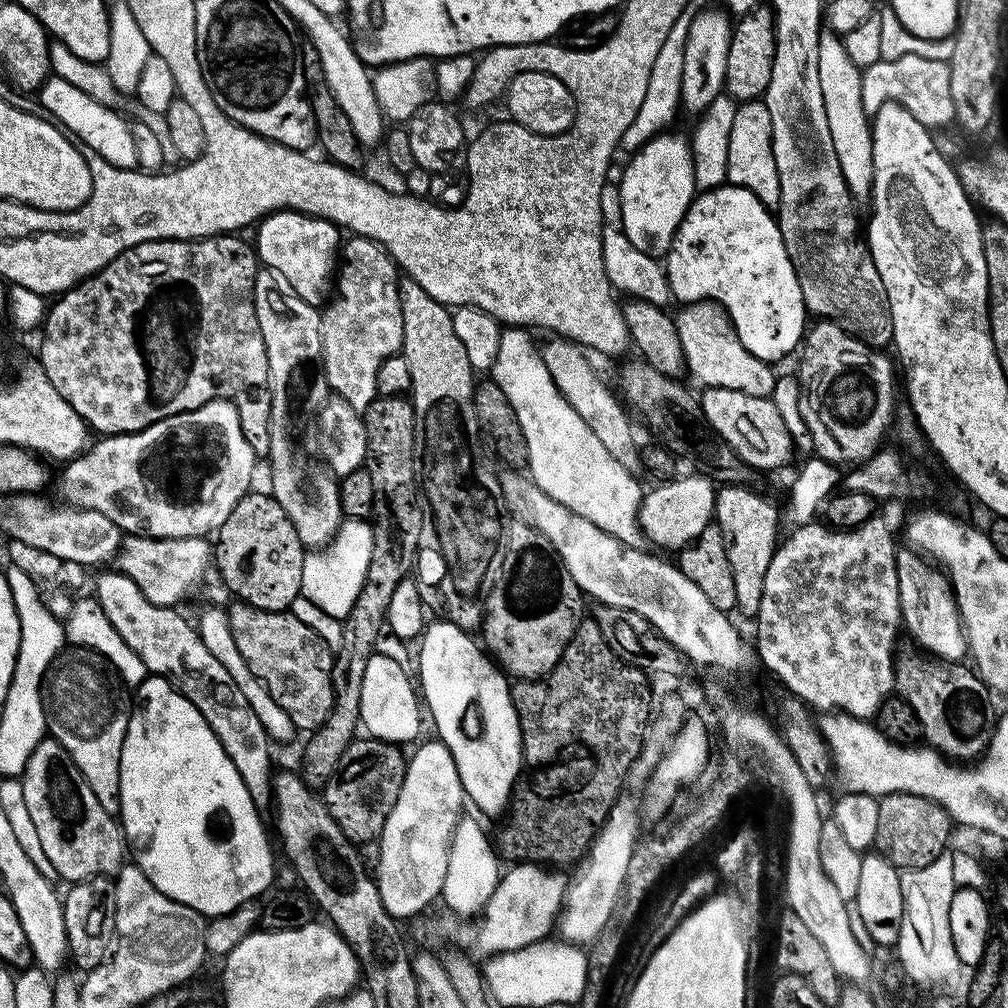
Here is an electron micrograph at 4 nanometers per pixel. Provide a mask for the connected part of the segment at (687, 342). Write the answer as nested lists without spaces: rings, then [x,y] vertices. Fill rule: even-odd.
[[[696,312],[675,313],[676,333],[680,335],[680,349],[684,351],[687,371],[693,372],[708,388],[729,388],[735,392],[745,392],[751,396],[771,397],[777,387],[773,365],[760,360],[744,349],[739,339],[727,336],[720,328],[704,324]],[[732,339],[732,340],[731,340]],[[773,387],[773,388],[772,388]]]

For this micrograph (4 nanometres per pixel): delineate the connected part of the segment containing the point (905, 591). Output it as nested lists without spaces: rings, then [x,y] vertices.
[[[901,551],[896,558],[896,569],[901,582],[903,627],[925,648],[923,651],[935,659],[949,662],[963,661],[966,656],[967,641],[964,638],[964,629],[956,610],[953,593],[945,577],[939,571],[931,572],[926,565],[920,564],[921,557],[915,551],[912,552]]]

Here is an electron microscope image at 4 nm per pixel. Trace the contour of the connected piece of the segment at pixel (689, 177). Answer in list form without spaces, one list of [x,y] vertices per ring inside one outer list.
[[[663,132],[654,136],[631,157],[624,177],[618,180],[621,224],[626,238],[648,256],[663,257],[681,231],[684,215],[697,195],[696,162],[689,139]]]

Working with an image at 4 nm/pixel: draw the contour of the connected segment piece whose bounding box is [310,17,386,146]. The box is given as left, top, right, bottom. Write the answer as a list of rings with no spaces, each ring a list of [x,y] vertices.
[[[327,18],[318,26],[320,36],[311,37],[310,42],[314,50],[318,50],[318,58],[322,62],[322,70],[338,106],[342,106],[342,114],[350,120],[350,126],[361,146],[368,144],[378,145],[386,136],[386,117],[384,111],[378,106],[378,98],[374,94],[372,76],[366,67],[365,61],[358,58],[352,49],[352,42],[347,31],[344,32],[331,18]]]

